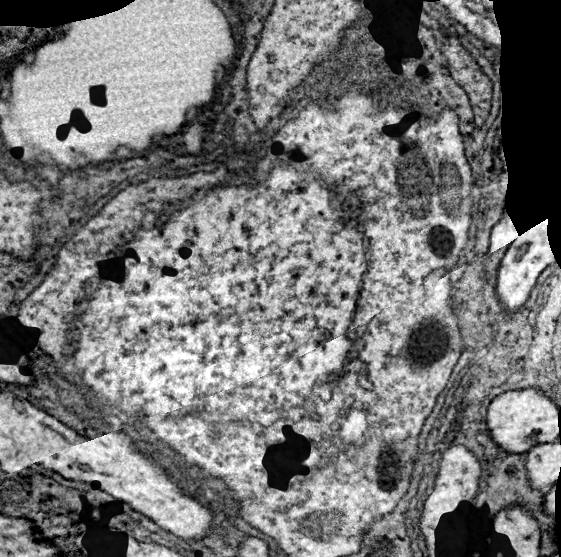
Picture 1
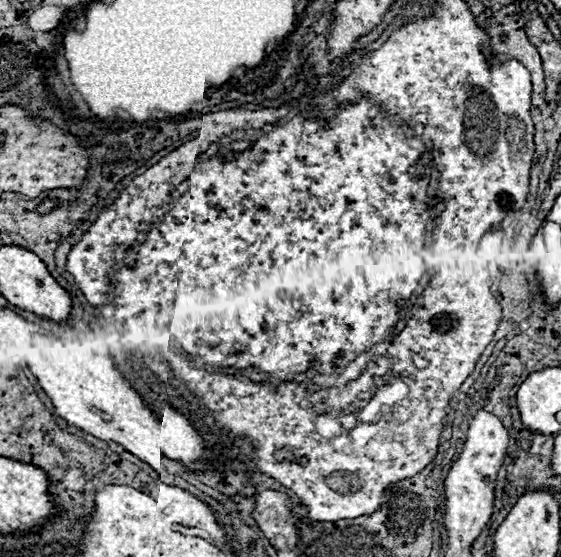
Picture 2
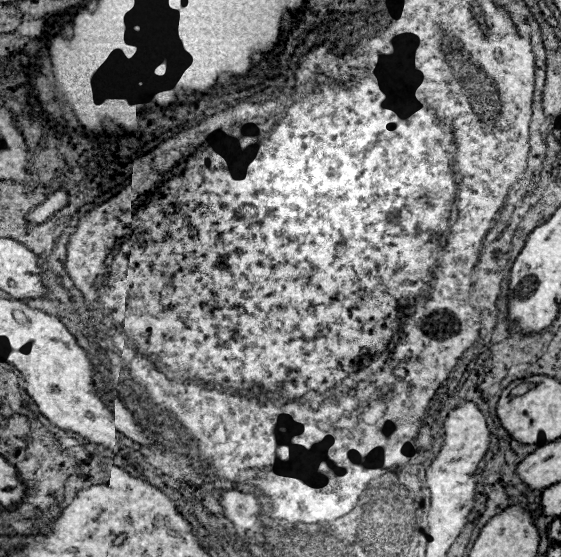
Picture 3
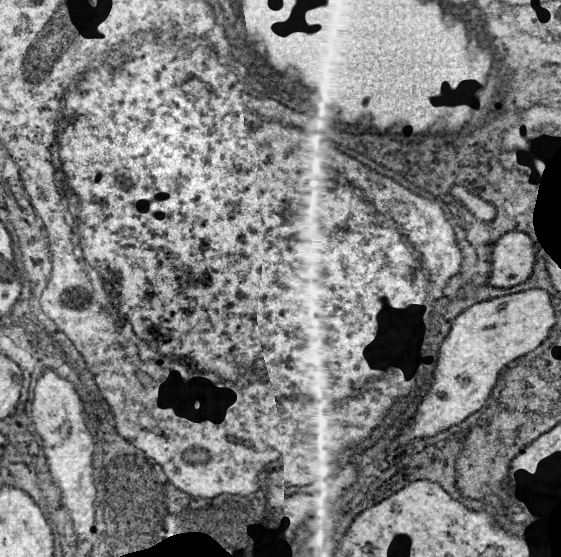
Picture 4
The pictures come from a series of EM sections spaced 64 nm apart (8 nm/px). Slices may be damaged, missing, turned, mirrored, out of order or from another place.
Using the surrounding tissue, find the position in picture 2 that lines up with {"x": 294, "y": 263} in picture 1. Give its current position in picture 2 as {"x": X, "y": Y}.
{"x": 356, "y": 213}

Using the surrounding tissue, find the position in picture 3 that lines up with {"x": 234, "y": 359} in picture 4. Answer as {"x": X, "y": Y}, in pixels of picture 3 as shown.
{"x": 283, "y": 386}

